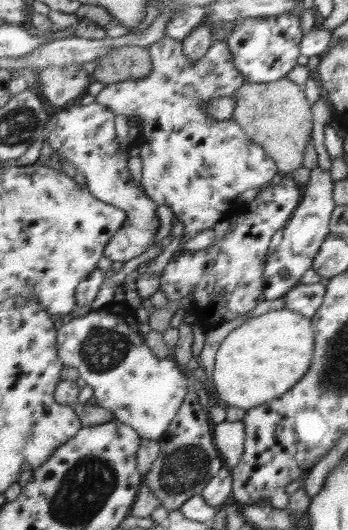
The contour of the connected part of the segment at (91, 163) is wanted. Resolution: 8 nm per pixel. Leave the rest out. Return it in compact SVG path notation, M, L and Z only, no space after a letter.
M97 101L88 105L71 105L51 118L45 141L52 144L57 157L72 162L77 171L85 175L87 185L94 196L127 210L127 224L122 231L116 233L105 252L105 256L111 260L125 263L144 255L150 247L156 245L162 222L159 217L159 204L147 194L144 186L140 187L136 183L128 167L132 146L126 152L120 153L120 143L116 135L116 115L108 105Z

